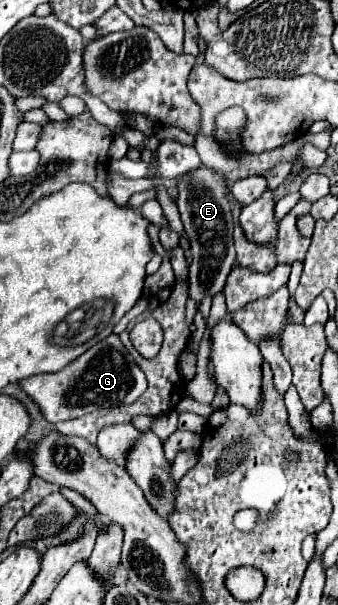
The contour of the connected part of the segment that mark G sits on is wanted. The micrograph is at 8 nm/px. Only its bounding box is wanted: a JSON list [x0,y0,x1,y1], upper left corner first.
[17,334,147,424]

